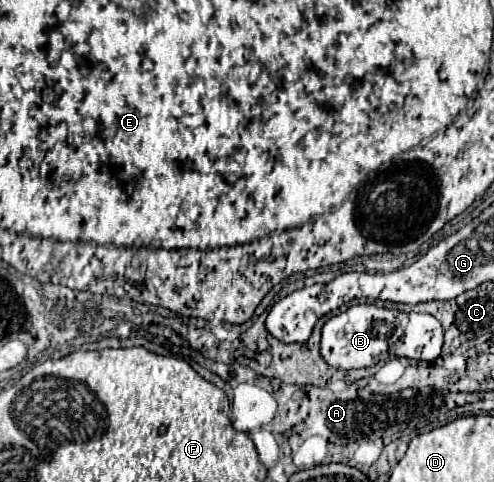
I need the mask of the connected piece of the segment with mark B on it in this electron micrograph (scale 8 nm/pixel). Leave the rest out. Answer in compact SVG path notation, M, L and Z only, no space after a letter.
M360 304L350 306L346 312L338 316L332 316L322 326L320 354L326 360L326 364L338 370L368 368L392 356L434 362L440 356L442 342L444 342L442 326L430 314L400 312L394 308L380 308L374 304Z

